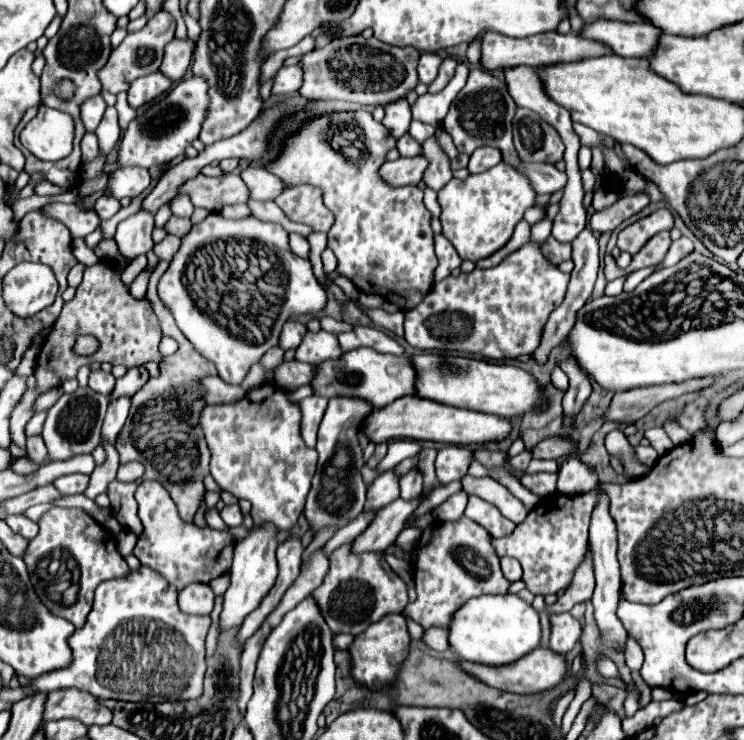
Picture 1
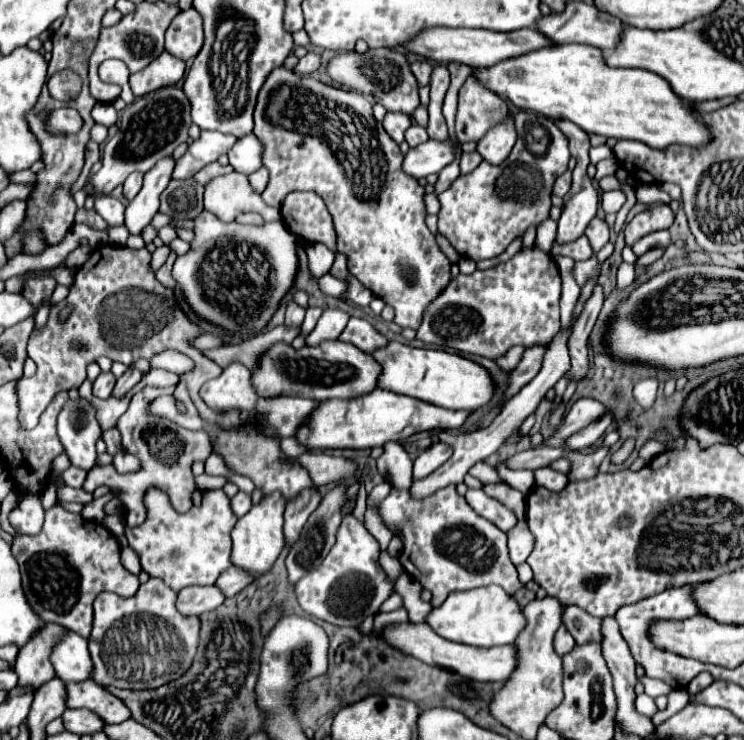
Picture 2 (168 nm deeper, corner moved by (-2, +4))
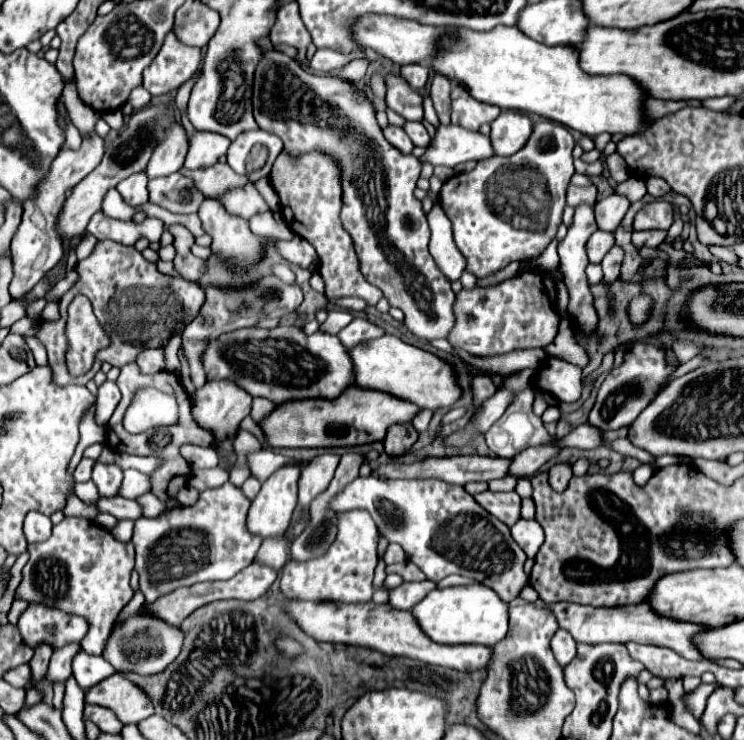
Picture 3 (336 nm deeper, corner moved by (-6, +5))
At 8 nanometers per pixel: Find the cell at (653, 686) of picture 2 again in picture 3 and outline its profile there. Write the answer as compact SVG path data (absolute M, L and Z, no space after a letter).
M701 683L695 691L685 693L685 695L681 697L681 701L683 701L683 705L699 719L699 717L703 715L703 711L705 711L705 703L707 703L709 695L715 691L715 687L717 687L717 683L713 683L713 685Z

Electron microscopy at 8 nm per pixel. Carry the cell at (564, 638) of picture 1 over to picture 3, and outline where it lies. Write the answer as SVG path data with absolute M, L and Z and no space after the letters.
M557 631L553 635L553 639L551 639L551 649L555 653L555 659L563 667L575 657L575 653L577 653L575 647L577 647L577 643L575 643L575 639L567 631Z

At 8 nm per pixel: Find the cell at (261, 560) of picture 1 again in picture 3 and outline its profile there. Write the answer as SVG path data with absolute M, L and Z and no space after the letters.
M287 465L277 469L261 487L261 491L257 493L257 497L251 503L249 515L247 515L247 529L253 535L259 535L261 539L271 539L271 537L281 537L285 535L289 523L291 523L291 515L297 507L297 479L299 479L301 469L297 465Z

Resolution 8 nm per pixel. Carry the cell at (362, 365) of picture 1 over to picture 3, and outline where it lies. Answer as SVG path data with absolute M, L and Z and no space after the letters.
M279 325L275 329L239 329L213 339L203 355L209 381L233 379L253 397L261 395L285 403L291 399L325 397L335 399L347 387L355 385L353 361L347 347L335 335L303 335L299 327Z

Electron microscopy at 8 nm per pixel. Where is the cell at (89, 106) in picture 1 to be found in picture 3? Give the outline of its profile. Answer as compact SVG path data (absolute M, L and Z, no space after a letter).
M119 109L103 113L103 119L107 121L107 125L109 125L111 129L121 129L121 125L123 125L123 113L121 113Z

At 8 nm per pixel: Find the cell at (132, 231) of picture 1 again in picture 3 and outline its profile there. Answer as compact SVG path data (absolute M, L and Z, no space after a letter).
M179 123L169 127L169 135L155 147L149 167L145 169L147 177L167 177L179 171L187 155L187 141L187 133Z

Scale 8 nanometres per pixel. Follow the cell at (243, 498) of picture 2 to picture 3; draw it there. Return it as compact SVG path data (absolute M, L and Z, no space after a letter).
M249 477L249 479L243 483L243 487L241 487L241 491L245 493L245 497L247 497L249 501L259 493L259 489L261 489L261 483L259 483L255 477Z

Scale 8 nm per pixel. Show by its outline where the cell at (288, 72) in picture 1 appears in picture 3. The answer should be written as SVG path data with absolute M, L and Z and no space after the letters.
M317 49L317 53L309 61L309 65L311 65L311 69L315 73L329 73L329 71L333 71L337 67L347 65L353 59L359 59L359 57L365 57L363 51L355 51L355 53L345 55L345 53L339 53L335 49Z

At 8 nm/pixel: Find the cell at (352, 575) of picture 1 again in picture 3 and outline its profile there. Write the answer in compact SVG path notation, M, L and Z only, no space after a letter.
M347 511L339 513L339 533L335 543L321 559L295 563L289 561L281 591L287 599L315 601L315 603L369 603L373 597L373 571L377 565L377 541L379 531L367 511Z

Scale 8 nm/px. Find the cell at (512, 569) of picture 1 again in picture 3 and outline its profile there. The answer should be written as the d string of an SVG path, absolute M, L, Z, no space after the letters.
M519 519L511 527L511 535L517 541L517 545L525 551L529 559L533 559L543 543L543 531L541 525L535 519Z

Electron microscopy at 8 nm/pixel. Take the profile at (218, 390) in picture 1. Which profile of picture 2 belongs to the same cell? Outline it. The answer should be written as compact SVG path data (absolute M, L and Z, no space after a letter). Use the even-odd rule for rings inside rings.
M103 244L95 248L89 260L75 272L67 298L51 308L47 324L43 328L35 328L29 336L27 352L29 358L33 358L37 364L37 374L31 378L21 378L17 382L17 394L21 400L19 422L23 428L35 428L39 416L45 412L55 394L61 390L79 388L81 382L87 378L87 364L95 362L99 356L107 356L113 362L131 366L139 358L149 360L157 352L171 348L185 352L195 362L195 368L183 374L181 378L187 382L189 394L199 410L199 416L207 424L217 424L225 430L239 428L239 410L221 414L211 410L199 398L199 388L207 380L217 378L221 374L221 368L213 360L209 360L207 356L203 356L201 350L191 346L191 340L199 336L199 322L189 320L189 316L177 304L173 288L165 288L155 278L149 250L133 250L117 244ZM67 304L73 304L75 310L69 316L69 320L61 324L57 320L57 314Z

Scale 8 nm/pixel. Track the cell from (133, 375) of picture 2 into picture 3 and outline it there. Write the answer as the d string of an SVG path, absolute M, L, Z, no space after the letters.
M163 347L161 349L145 349L141 351L141 355L137 355L135 363L139 365L141 373L151 375L151 373L159 373L165 363L163 363Z

